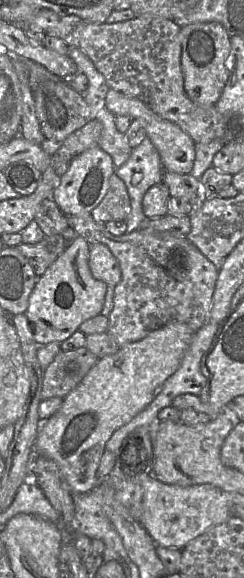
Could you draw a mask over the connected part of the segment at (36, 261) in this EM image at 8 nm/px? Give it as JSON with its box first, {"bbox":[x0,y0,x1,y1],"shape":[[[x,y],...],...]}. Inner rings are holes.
{"bbox":[16,234,67,277],"shape":[[[56,234],[45,236],[36,244],[21,243],[16,248],[28,260],[35,274],[40,277],[64,252],[67,245],[62,234]]]}

